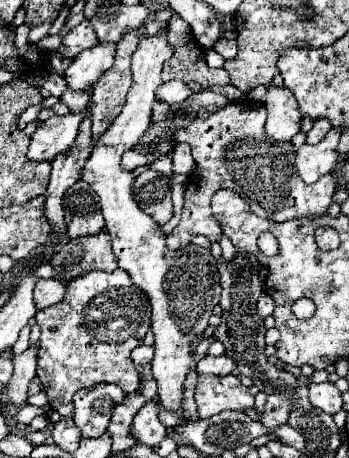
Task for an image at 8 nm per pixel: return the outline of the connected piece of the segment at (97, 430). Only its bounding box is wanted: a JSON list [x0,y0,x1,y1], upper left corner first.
[73,384,125,438]

